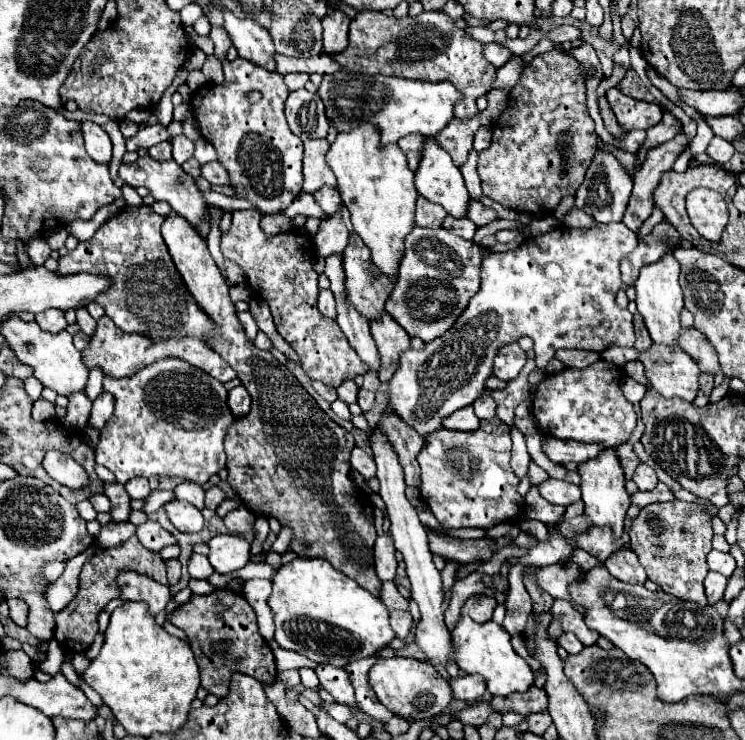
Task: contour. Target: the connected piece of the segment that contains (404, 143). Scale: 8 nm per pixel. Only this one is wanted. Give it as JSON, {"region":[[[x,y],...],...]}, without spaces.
{"region":[[[411,134],[411,136],[405,136],[405,138],[401,138],[401,140],[397,142],[399,148],[403,150],[403,154],[407,156],[411,170],[415,170],[417,164],[419,164],[419,160],[421,160],[421,146],[423,146],[423,140],[425,140],[423,136]]]}

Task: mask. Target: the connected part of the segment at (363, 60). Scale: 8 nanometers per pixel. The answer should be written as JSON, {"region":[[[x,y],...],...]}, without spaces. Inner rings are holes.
{"region":[[[359,12],[351,20],[349,28],[349,46],[339,52],[331,54],[335,62],[345,72],[361,72],[361,74],[383,74],[383,76],[397,76],[421,82],[453,82],[463,94],[465,100],[457,104],[455,116],[459,120],[473,118],[479,110],[475,100],[487,94],[493,88],[495,68],[483,60],[483,44],[473,40],[465,34],[465,30],[457,28],[453,20],[443,12],[433,12],[437,20],[421,22],[421,18],[395,18],[383,12]],[[437,22],[437,28],[435,28]],[[437,54],[439,54],[439,68],[437,68]]]}

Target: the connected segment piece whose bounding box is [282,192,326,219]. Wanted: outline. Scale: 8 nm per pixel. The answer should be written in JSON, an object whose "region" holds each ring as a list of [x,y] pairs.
{"region":[[[301,192],[294,202],[282,214],[293,219],[297,215],[306,217],[325,218],[326,214],[315,202],[312,194]]]}

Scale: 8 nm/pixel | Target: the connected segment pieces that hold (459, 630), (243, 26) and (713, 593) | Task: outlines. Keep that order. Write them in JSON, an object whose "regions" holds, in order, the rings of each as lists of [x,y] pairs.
{"regions":[[[[461,614],[451,636],[453,636],[455,648],[459,652],[457,666],[461,670],[465,670],[467,674],[481,674],[487,680],[487,690],[493,696],[507,696],[511,692],[523,692],[533,684],[533,678],[535,678],[533,670],[529,668],[529,664],[523,658],[519,658],[515,654],[511,642],[509,642],[511,636],[507,634],[507,630],[503,626],[493,624],[493,622],[477,624],[469,616]]],[[[221,8],[221,12],[225,20],[223,28],[227,30],[239,56],[267,70],[275,70],[271,68],[271,56],[275,54],[275,48],[269,32],[261,28],[257,22],[253,22],[251,18],[239,18],[227,8]]],[[[709,572],[705,578],[705,594],[709,604],[715,604],[723,598],[723,592],[727,588],[727,576],[719,574],[719,572]]]]}

